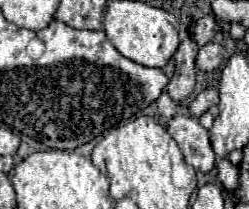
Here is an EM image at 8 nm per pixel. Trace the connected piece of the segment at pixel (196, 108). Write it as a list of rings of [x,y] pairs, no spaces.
[[[206,89],[202,91],[192,103],[190,103],[190,113],[194,117],[200,117],[204,111],[208,111],[208,107],[219,103],[219,93],[216,89]]]

